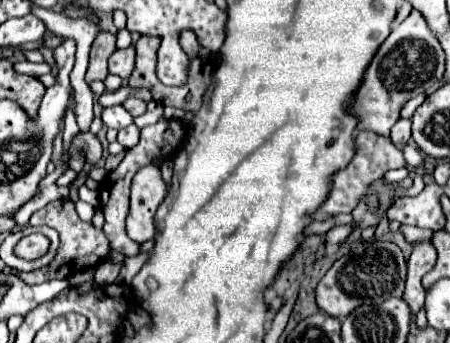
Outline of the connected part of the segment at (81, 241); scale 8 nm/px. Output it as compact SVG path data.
M70 199L48 203L44 209L40 209L38 213L32 215L30 225L48 225L48 227L54 227L60 233L60 247L56 251L54 261L48 267L42 267L42 269L36 269L36 271L26 271L26 273L16 273L28 285L38 285L42 281L52 281L52 279L66 279L68 273L80 271L84 267L98 265L100 261L104 261L108 257L108 251L110 251L108 237L102 231L94 229L92 223L84 223L82 221L78 217L76 209L74 209L74 203Z

